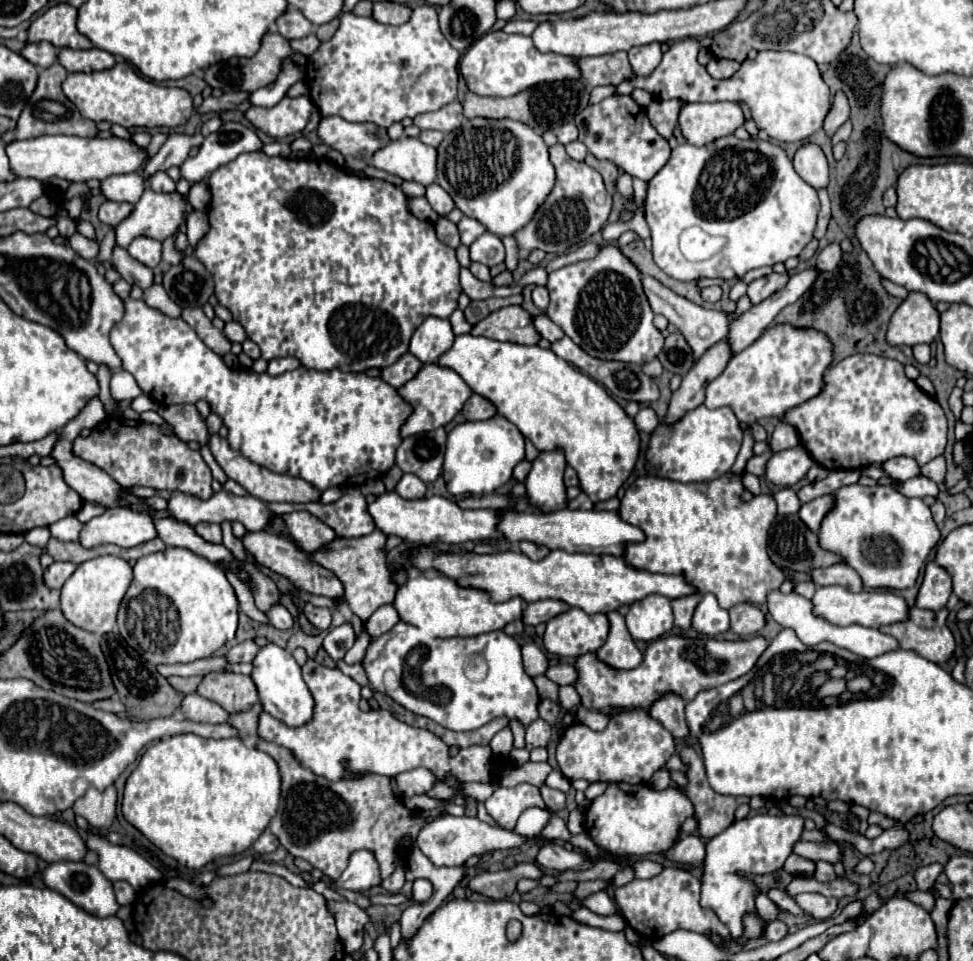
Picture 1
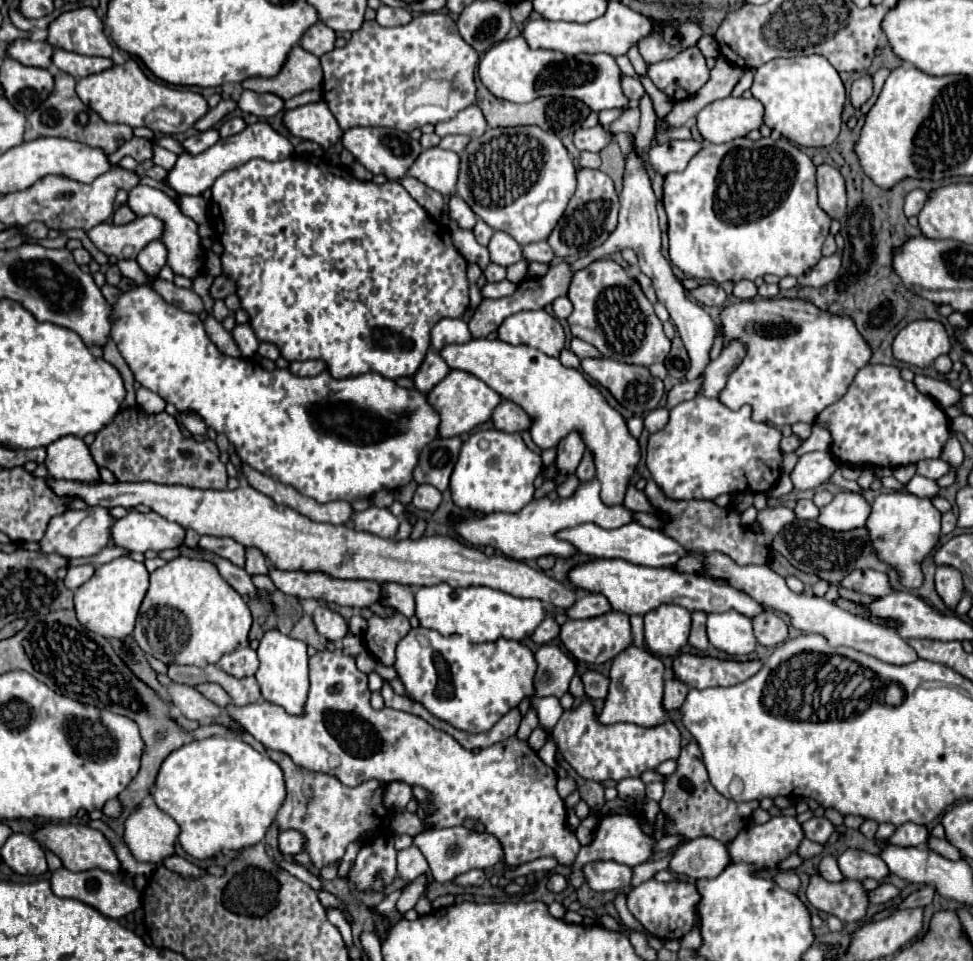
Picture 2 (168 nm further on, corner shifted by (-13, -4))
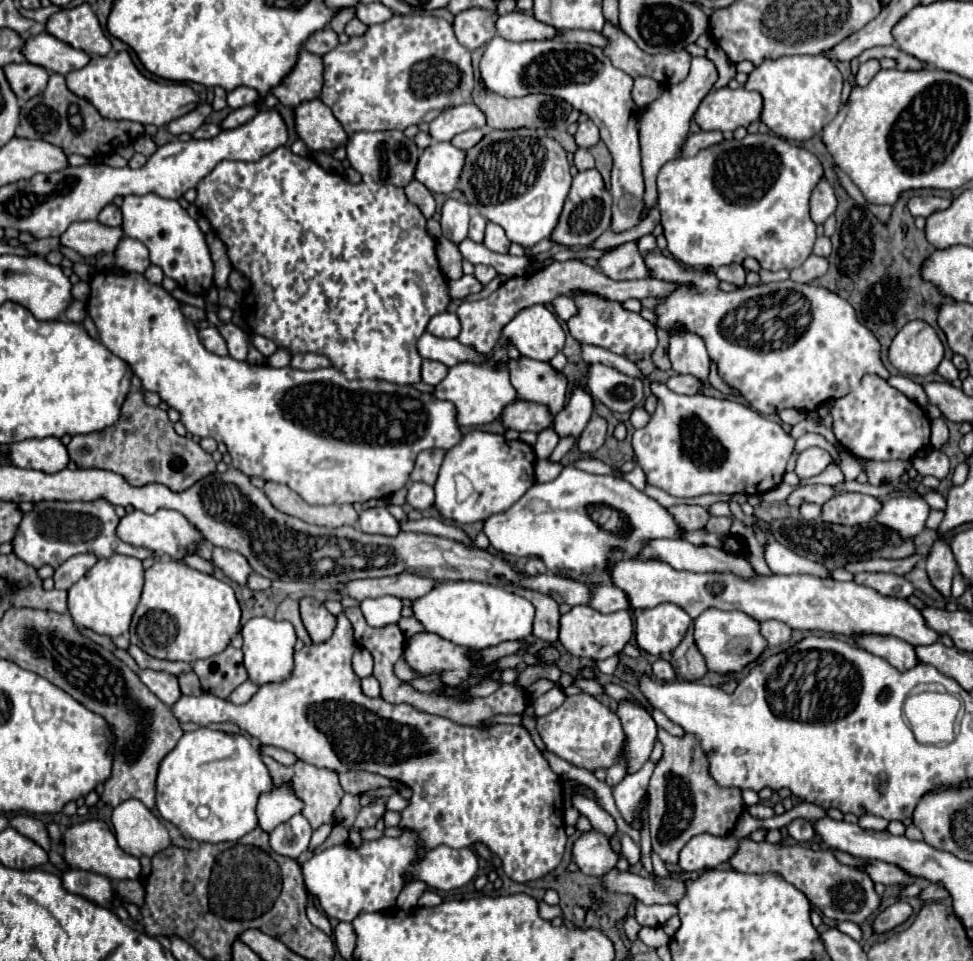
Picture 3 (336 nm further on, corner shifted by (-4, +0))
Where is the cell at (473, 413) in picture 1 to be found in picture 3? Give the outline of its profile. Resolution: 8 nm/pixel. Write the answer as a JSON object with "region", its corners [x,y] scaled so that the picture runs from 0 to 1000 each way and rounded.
{"region":[[[529,416],[525,420],[521,420],[515,429],[515,441],[519,445],[527,445],[531,450],[556,450],[560,445],[566,443],[568,435],[564,431],[564,427],[556,420],[550,418],[540,418],[540,416]]]}

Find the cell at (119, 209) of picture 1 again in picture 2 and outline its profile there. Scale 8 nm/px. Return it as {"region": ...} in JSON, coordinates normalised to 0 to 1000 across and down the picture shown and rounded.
{"region":[[[123,214],[123,216],[117,221],[115,231],[117,231],[117,233],[132,233],[132,231],[136,231],[138,227],[140,227],[140,223],[138,223],[132,214]]]}

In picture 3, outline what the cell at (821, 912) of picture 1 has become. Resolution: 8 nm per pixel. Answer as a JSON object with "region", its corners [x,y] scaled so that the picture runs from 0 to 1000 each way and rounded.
{"region":[[[764,872],[760,876],[757,891],[749,895],[749,899],[766,909],[801,909],[811,920],[821,924],[838,945],[842,945],[850,955],[856,957],[875,957],[879,961],[885,961],[893,951],[897,951],[903,945],[903,932],[897,926],[895,914],[879,905],[875,901],[866,901],[858,895],[854,884],[834,884],[825,880],[803,880],[803,878],[790,878],[790,876],[774,876],[770,872]]]}

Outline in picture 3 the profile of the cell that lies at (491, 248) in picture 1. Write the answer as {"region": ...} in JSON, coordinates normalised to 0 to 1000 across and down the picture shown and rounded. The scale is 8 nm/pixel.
{"region":[[[501,231],[501,239],[498,239],[498,250],[496,254],[511,264],[521,264],[523,262],[523,248],[519,246],[519,239],[507,231]]]}

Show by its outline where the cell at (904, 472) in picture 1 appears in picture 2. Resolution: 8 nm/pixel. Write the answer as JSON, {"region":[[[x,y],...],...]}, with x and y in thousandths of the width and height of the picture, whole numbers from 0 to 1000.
{"region":[[[946,479],[943,481],[943,493],[946,495],[952,495],[952,497],[956,497],[956,499],[964,499],[966,495],[970,495],[970,493],[974,493],[976,491],[976,483],[974,481],[970,481],[970,479]]]}

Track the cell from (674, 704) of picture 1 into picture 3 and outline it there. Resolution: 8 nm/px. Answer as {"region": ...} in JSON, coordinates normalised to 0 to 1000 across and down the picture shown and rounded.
{"region":[[[675,687],[675,689],[671,691],[671,703],[677,706],[677,708],[681,708],[681,710],[692,710],[692,708],[694,708],[694,697],[690,695],[688,689]]]}

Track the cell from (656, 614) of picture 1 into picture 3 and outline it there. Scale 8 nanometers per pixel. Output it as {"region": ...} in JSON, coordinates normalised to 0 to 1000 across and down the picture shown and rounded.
{"region":[[[677,629],[653,639],[655,672],[671,683],[692,678],[702,666],[710,641],[694,629]]]}

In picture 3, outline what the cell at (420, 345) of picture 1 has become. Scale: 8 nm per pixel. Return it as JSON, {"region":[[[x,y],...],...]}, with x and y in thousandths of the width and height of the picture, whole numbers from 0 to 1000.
{"region":[[[455,325],[455,327],[445,329],[439,337],[439,345],[445,350],[451,350],[451,352],[470,352],[474,345],[474,337],[470,333],[470,327]]]}

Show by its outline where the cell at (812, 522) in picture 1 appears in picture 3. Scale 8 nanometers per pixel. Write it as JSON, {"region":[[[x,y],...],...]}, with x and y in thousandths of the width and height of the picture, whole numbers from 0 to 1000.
{"region":[[[864,512],[846,524],[844,539],[854,545],[879,547],[893,543],[901,535],[901,529],[905,529],[905,522],[897,516],[883,512]]]}

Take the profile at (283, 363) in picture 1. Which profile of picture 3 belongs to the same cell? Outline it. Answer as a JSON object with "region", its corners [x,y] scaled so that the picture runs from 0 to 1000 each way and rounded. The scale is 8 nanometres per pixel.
{"region":[[[307,368],[299,373],[299,381],[301,383],[309,383],[309,385],[324,385],[324,383],[332,383],[338,381],[340,377],[334,370],[328,368]]]}

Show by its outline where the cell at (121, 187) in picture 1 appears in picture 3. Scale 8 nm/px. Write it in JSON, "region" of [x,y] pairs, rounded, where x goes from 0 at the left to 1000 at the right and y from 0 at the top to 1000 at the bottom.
{"region":[[[161,202],[128,204],[124,221],[128,246],[145,250],[155,262],[155,273],[161,275],[170,287],[182,291],[184,298],[196,306],[211,306],[219,298],[219,273],[211,246],[182,208],[172,208]]]}

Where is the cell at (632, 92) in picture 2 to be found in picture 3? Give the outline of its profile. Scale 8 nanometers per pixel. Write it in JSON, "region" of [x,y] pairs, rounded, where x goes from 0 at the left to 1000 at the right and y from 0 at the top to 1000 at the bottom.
{"region":[[[655,79],[653,81],[653,87],[651,87],[651,106],[661,114],[663,110],[667,110],[671,104],[675,104],[679,100],[681,92],[679,87],[675,87],[671,81],[661,81],[661,79]]]}

